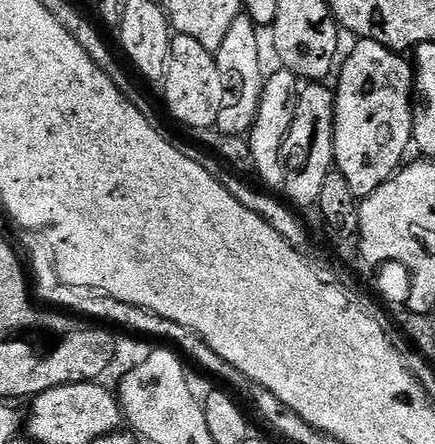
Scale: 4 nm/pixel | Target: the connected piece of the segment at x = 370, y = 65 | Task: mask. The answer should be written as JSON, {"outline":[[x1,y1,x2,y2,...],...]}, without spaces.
{"outline":[[364,39,358,40,356,42,357,46,354,47,353,50,350,51,349,54,344,54,343,60,340,62,339,65,339,72,336,74,337,77,337,85,335,84,335,135,333,136,333,164,335,166,336,172,341,173,343,175,343,179,347,179,347,184,350,185,351,191,355,194,355,196,358,199,364,199,373,194,374,191,376,191,379,187,383,187,383,183,387,183,390,179,393,178,393,174,398,172,402,168,403,162,406,160,405,152,408,151,408,149,411,149,411,146,413,145,413,111,415,108,415,69,412,64,409,65,407,62,404,61,402,54,400,52,394,51,392,49,388,49,385,45,381,45,378,43,378,41,367,41]]}

